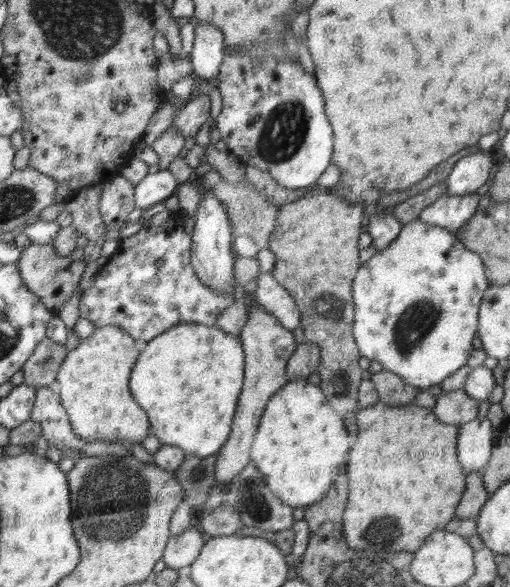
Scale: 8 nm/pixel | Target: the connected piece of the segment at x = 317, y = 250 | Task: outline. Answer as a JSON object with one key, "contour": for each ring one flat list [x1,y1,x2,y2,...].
{"contour":[[325,189,310,190,305,197,279,207,276,216,276,228,269,239,269,249,274,252,274,268,270,272,274,279,286,289,294,298,295,304,301,313,299,327,304,329,307,342,315,343,320,350,320,389,326,396,326,401,343,419,346,429,351,436,356,437,358,426,356,414,358,412,357,395,361,384,361,368,358,365,359,354,353,336,354,306,351,285,354,276,361,267,359,261,359,237,362,232,362,216,364,203,358,204,352,200,340,198]]}

